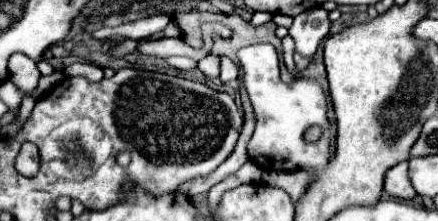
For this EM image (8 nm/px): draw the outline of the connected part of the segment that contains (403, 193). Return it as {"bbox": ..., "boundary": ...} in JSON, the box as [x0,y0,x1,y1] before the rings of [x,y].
{"bbox":[385,161,417,199],"boundary":[[[401,161],[387,171],[385,191],[391,197],[399,197],[399,199],[413,199],[417,195],[413,191],[413,185],[409,183],[409,161]]]}

